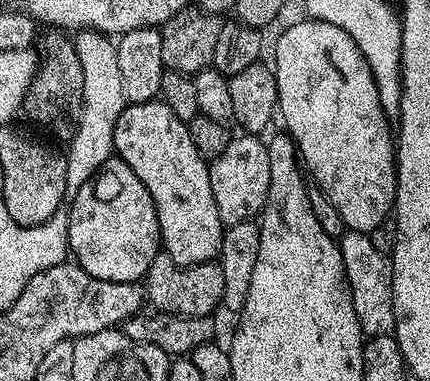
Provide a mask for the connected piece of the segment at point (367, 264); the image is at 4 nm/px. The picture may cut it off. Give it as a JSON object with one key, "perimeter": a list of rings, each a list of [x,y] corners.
{"perimeter":[[[346,230],[344,234],[340,235],[339,245],[341,248],[341,255],[343,256],[343,268],[345,269],[345,281],[349,283],[349,291],[351,292],[351,300],[355,304],[355,316],[361,325],[362,335],[374,338],[380,334],[393,334],[395,331],[395,304],[393,303],[393,263],[390,255],[379,252],[372,243],[370,235],[361,234],[358,230]]]}

